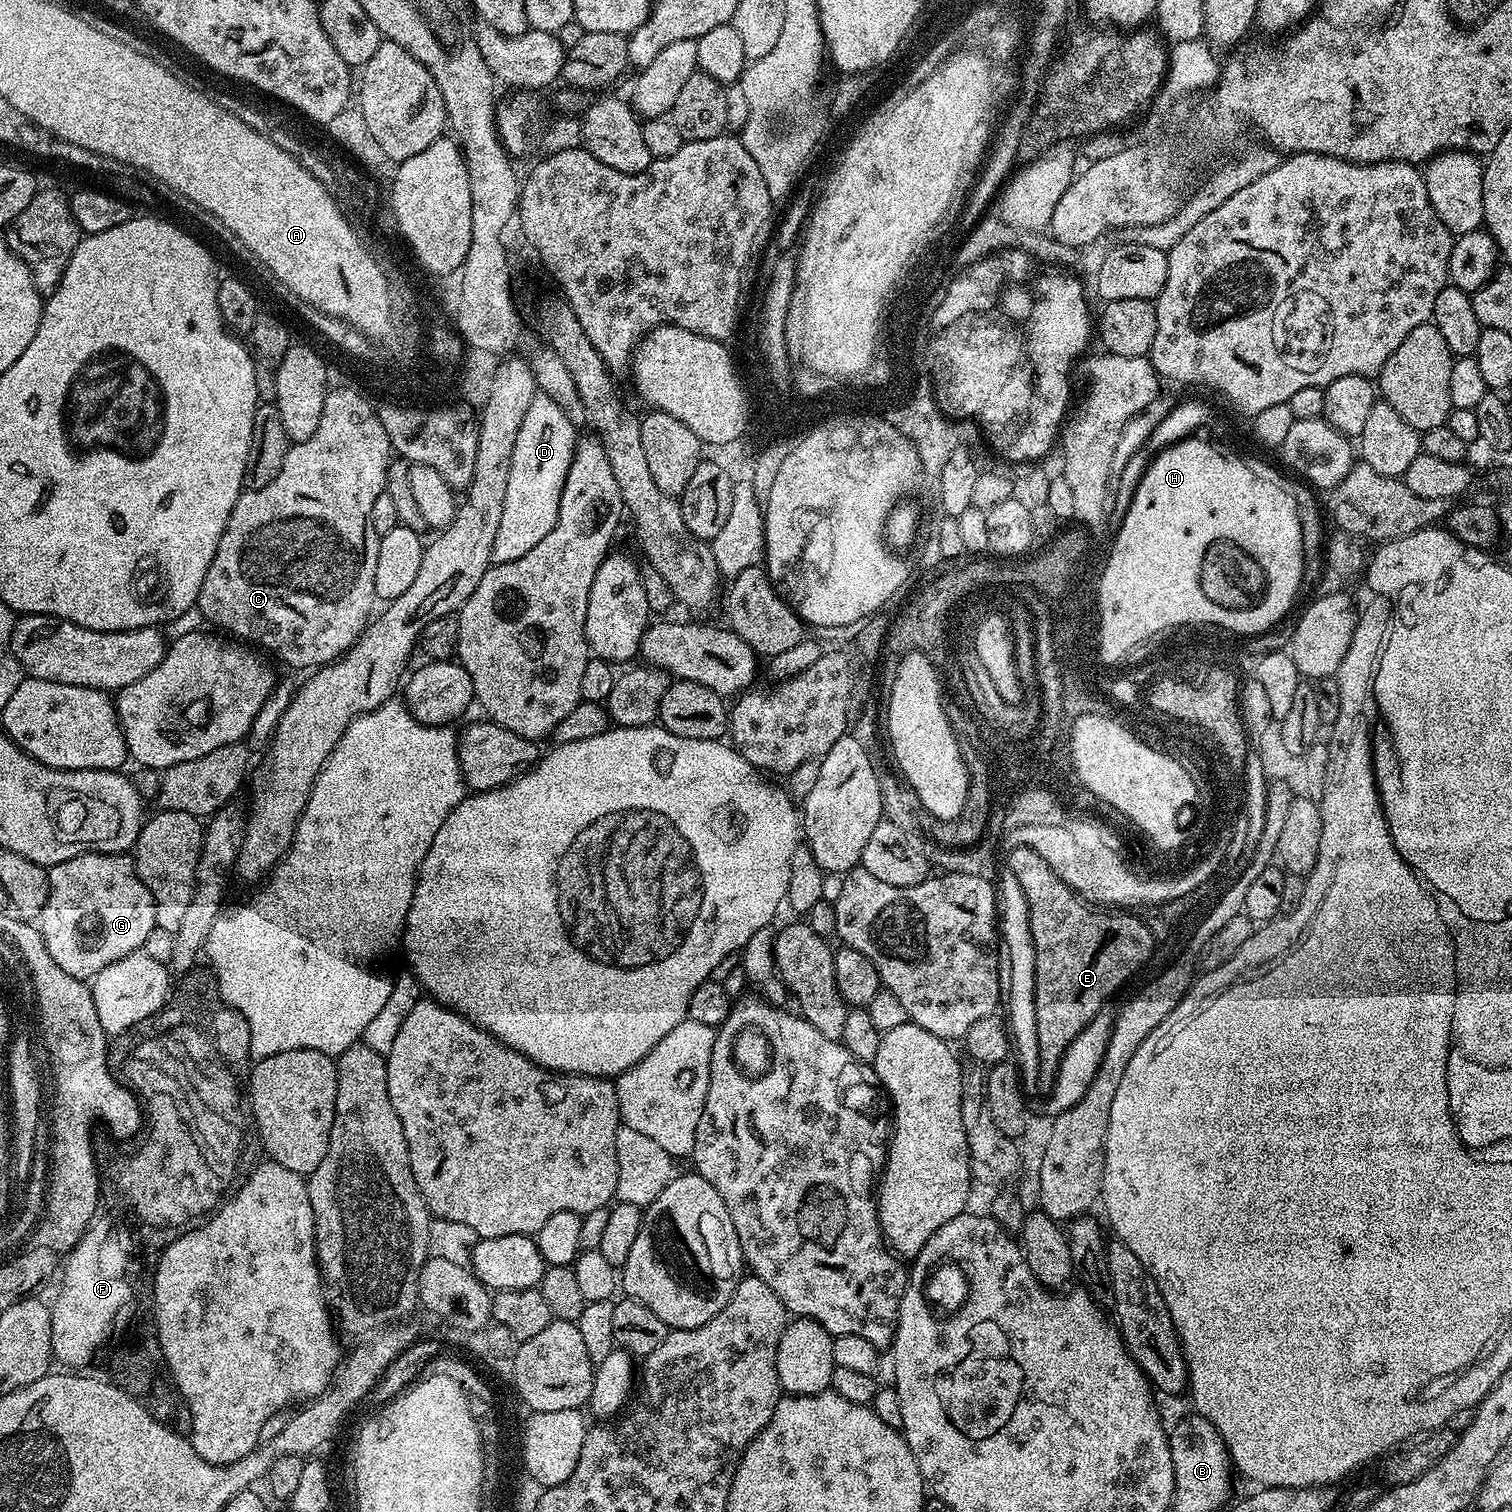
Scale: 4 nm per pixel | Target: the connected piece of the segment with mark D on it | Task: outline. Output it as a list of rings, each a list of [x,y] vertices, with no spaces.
[[[538,394],[530,402],[530,410],[526,410],[526,418],[522,418],[522,430],[518,430],[518,442],[514,442],[514,454],[510,466],[510,482],[506,482],[506,502],[502,506],[502,522],[498,526],[498,534],[492,547],[492,564],[514,562],[514,558],[522,558],[526,550],[534,550],[550,530],[558,522],[558,510],[562,498],[562,486],[566,482],[566,474],[570,470],[570,462],[576,453],[578,428],[571,424],[557,402],[548,396]]]

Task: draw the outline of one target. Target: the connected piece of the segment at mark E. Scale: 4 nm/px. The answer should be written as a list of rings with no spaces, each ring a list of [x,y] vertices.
[[[1014,848],[1007,855],[1006,866],[1014,874],[1014,878],[1018,878],[1018,886],[1022,886],[1022,894],[1026,894],[1026,906],[1030,910],[1030,930],[1036,951],[1036,997],[1034,998],[1034,1014],[1038,1018],[1038,1082],[1036,1086],[1041,1093],[1044,1091],[1044,1094],[1048,1094],[1056,1085],[1056,1075],[1062,1066],[1062,1058],[1068,1047],[1074,1042],[1074,1038],[1078,1038],[1078,1034],[1095,1018],[1098,1010],[1109,1003],[1108,999],[1151,958],[1154,937],[1139,915],[1138,917],[1127,916],[1124,913],[1127,911],[1124,910],[1097,910],[1095,907],[1089,906],[1077,896],[1073,888],[1066,886],[1066,882],[1062,882],[1062,878],[1058,878],[1058,874],[1054,874],[1054,870],[1050,870],[1050,866],[1046,866],[1042,854],[1034,854],[1034,850],[1029,848]]]

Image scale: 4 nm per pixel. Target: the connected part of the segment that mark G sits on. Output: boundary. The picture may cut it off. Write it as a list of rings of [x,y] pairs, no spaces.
[[[83,852],[48,868],[48,897],[46,906],[40,911],[38,927],[46,942],[46,950],[50,950],[54,962],[58,962],[66,974],[74,974],[74,978],[85,982],[91,981],[106,966],[110,966],[110,962],[118,962],[118,958],[126,958],[126,954],[141,951],[155,926],[156,903],[142,878],[138,878],[131,855]]]

